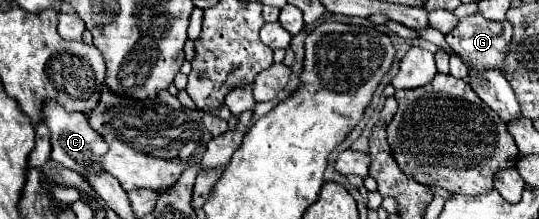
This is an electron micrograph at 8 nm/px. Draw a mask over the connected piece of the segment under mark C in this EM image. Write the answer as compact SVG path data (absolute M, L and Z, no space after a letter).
M46 101L44 123L50 127L50 133L52 133L52 159L54 161L82 173L84 177L92 177L94 173L104 173L100 165L100 157L104 157L104 153L108 151L108 143L104 141L104 137L98 137L98 133L88 125L88 117L84 113L68 113L56 101Z

